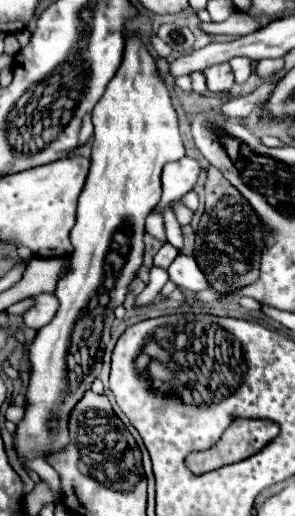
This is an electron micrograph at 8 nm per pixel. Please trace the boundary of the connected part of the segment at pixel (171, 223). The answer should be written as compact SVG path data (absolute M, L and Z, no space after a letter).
M172 206L168 208L168 212L164 214L164 218L166 218L166 236L168 236L168 242L170 242L170 244L174 244L178 250L182 250L182 246L184 246L182 228L180 228L180 224L178 224L176 216L174 216Z

